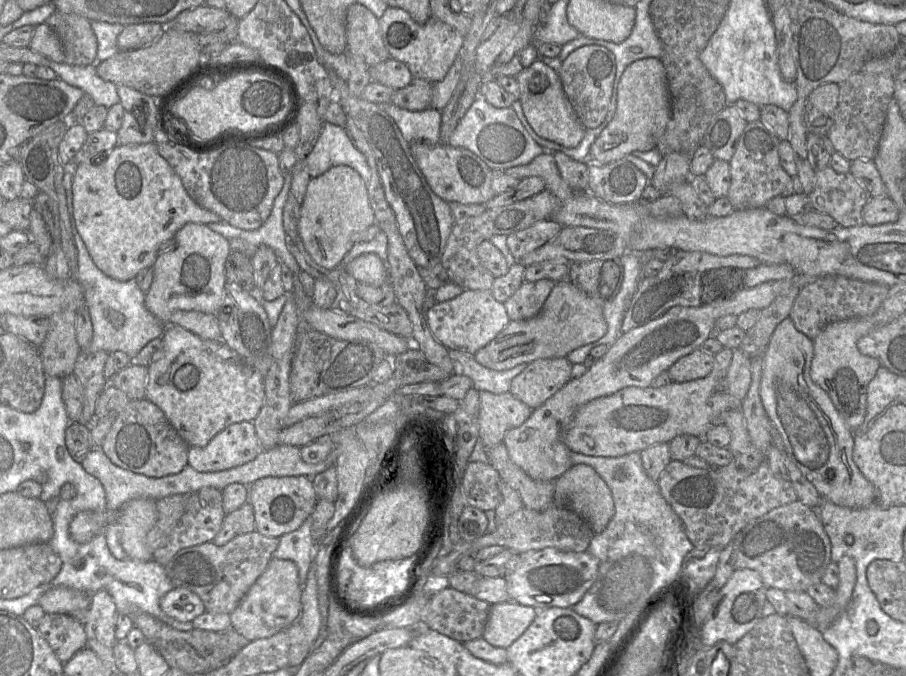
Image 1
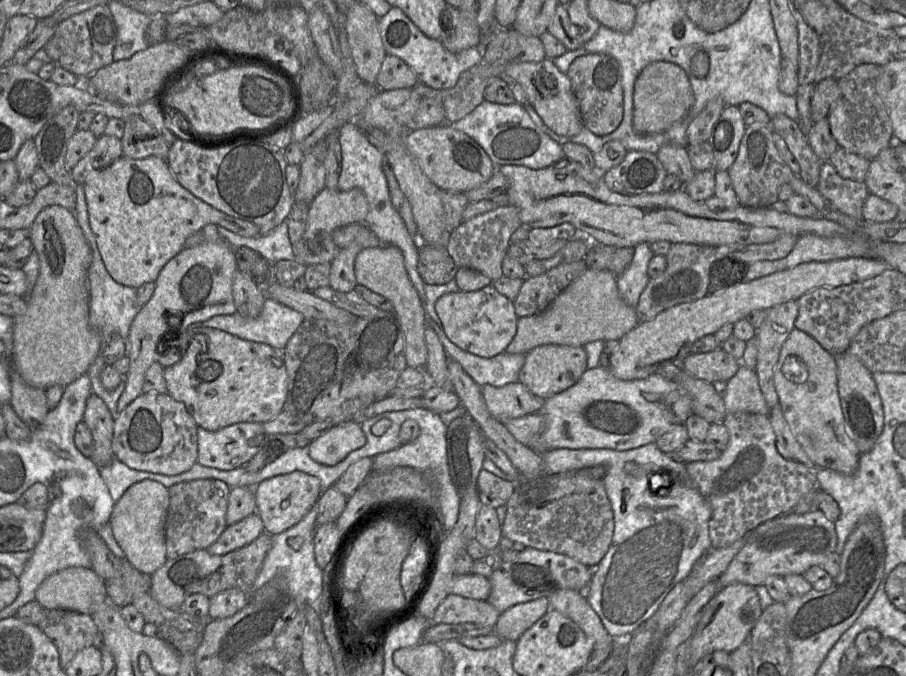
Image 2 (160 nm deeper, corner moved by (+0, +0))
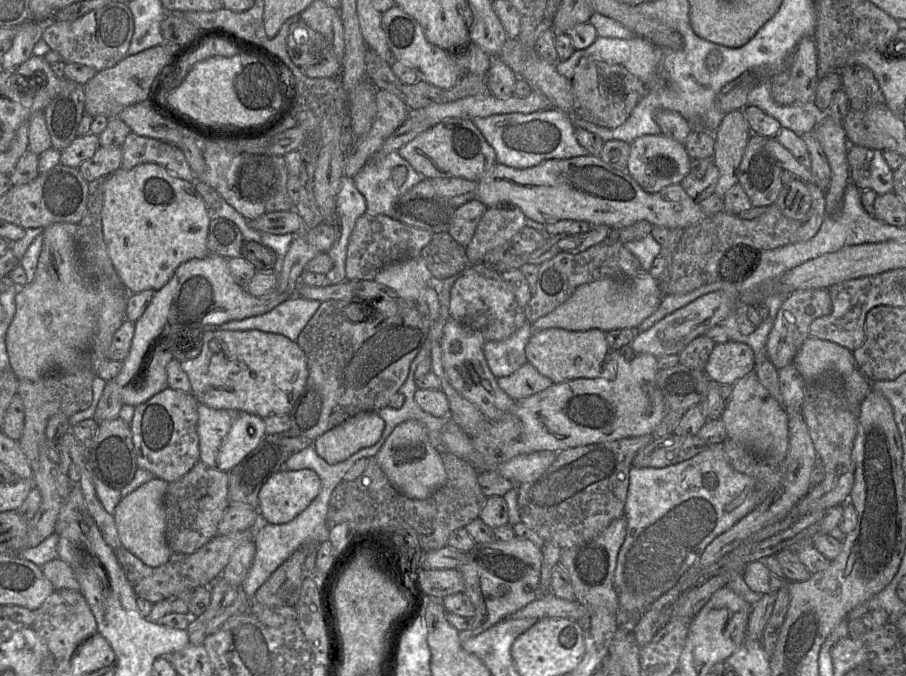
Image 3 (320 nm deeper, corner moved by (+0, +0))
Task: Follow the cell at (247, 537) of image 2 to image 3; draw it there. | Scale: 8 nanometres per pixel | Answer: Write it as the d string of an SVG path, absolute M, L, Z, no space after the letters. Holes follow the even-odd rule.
M256 528L227 535L215 535L196 552L178 562L167 561L159 567L150 567L123 546L115 550L117 560L138 598L157 603L199 587L210 587L222 574L233 552L241 545L254 540Z

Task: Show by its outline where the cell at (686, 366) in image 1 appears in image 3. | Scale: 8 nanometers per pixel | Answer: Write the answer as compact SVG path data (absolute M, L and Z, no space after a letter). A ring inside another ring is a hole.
M728 340L715 344L704 372L710 380L720 385L733 386L737 380L753 372L754 367L752 348L743 342Z

